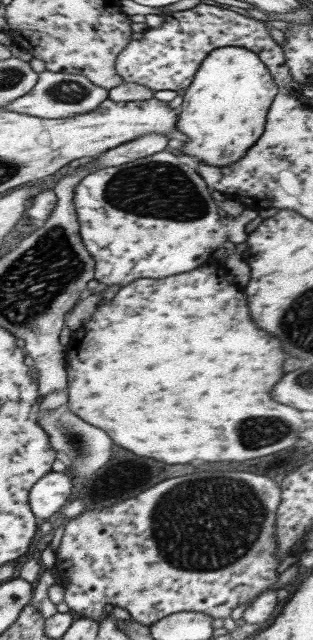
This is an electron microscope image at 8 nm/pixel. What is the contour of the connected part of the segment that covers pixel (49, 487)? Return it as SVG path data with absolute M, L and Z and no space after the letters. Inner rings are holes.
M51 470L33 484L27 502L31 513L38 521L46 520L61 510L71 493L71 482L72 479L67 472Z

